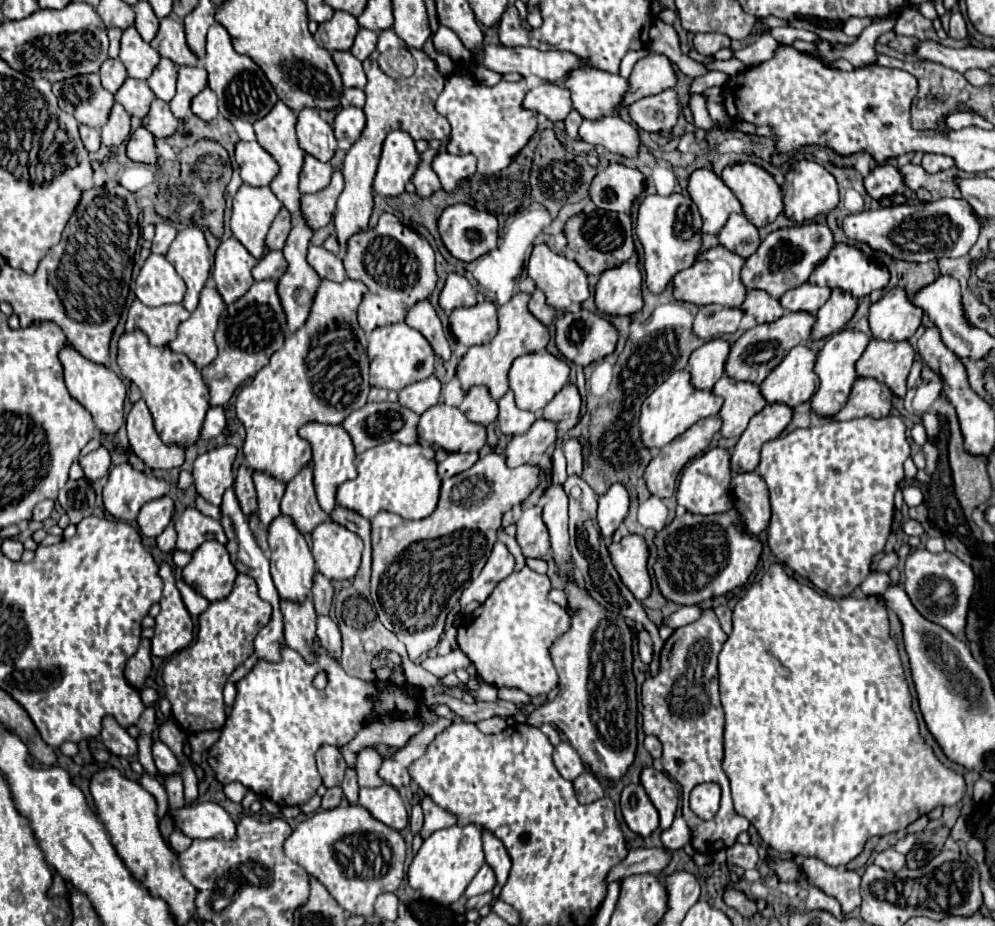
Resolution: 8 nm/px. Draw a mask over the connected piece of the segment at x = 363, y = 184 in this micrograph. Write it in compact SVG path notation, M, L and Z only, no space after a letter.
M411 49L415 61L417 61L417 71L407 77L407 79L391 79L387 77L377 61L373 57L363 61L363 69L367 75L367 85L365 85L365 129L361 133L361 137L351 145L351 149L347 151L345 159L343 159L343 177L345 177L345 189L339 195L337 201L337 211L335 211L335 231L337 231L337 239L341 243L341 247L347 245L347 239L351 235L355 235L355 231L365 231L369 217L371 217L371 209L373 209L373 191L371 191L371 183L375 177L375 169L379 163L379 155L381 155L381 145L387 133L401 129L407 131L411 135L413 141L425 139L425 141L433 141L434 139L443 141L450 136L451 126L447 123L447 119L443 115L439 115L435 111L435 95L431 89L425 89L419 85L419 75L441 75L435 61L431 61L423 51Z

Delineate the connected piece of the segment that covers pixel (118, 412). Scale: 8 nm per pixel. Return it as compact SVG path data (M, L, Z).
M67 345L61 355L59 355L63 367L65 367L65 383L67 383L67 389L71 393L71 397L75 401L79 401L93 417L97 429L107 435L109 439L113 439L119 431L119 427L123 425L123 401L125 401L125 385L123 381L105 365L97 365L97 363L91 363L87 359L83 359L83 355L79 355L71 345Z

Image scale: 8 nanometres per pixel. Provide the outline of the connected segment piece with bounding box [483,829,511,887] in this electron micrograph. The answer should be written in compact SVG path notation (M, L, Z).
M483 829L483 849L485 849L487 865L493 867L495 875L497 875L497 883L503 887L509 877L509 869L511 869L511 857L505 851L505 845L495 835L491 835L489 831Z

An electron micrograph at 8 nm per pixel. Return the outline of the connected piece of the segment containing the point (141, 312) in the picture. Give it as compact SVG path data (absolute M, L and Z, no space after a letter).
M135 299L128 308L127 331L141 329L151 345L169 345L177 337L177 327L189 317L189 311L177 305L161 305L161 307L147 307L139 299Z

